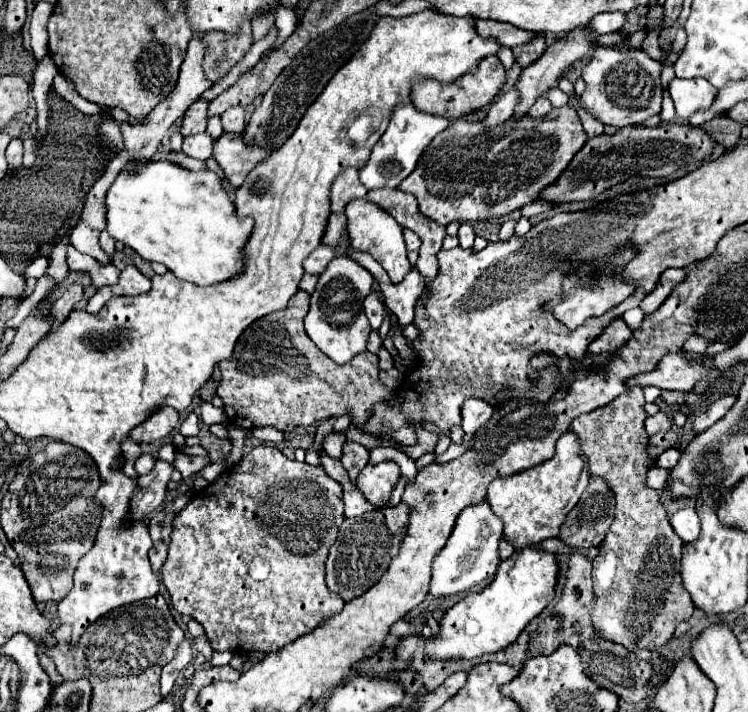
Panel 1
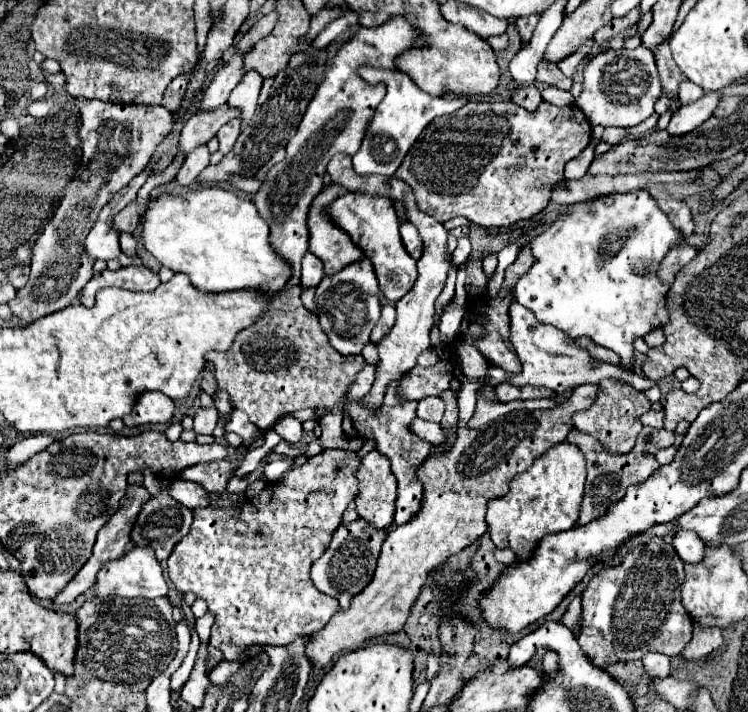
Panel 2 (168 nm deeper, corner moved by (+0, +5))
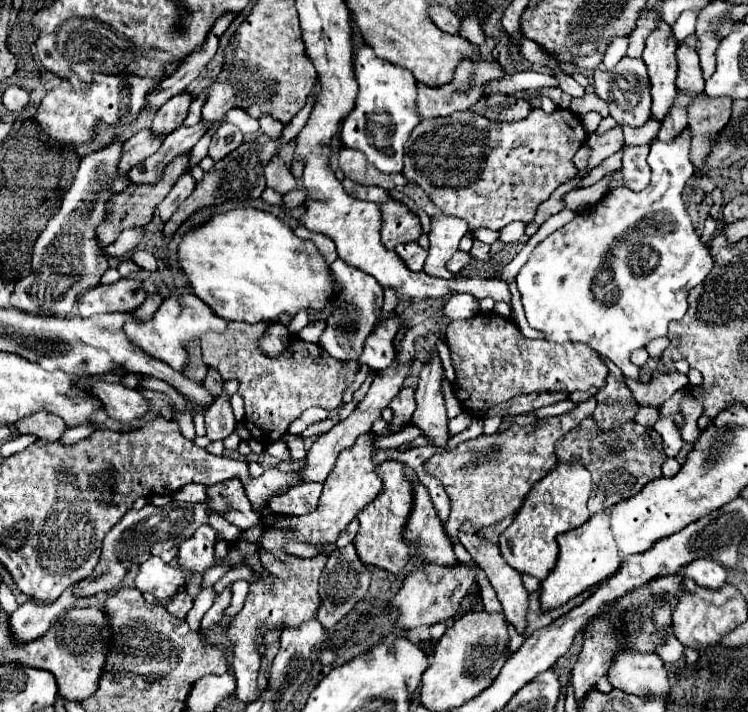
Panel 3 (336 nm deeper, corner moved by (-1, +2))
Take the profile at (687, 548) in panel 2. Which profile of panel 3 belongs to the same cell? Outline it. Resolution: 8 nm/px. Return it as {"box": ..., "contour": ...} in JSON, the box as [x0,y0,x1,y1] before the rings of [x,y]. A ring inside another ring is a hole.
{"box":[681,558,727,590],"contour":[[[697,558],[697,560],[689,562],[687,566],[683,566],[681,572],[687,574],[689,578],[693,578],[699,586],[713,588],[713,590],[723,586],[727,580],[725,568],[719,562],[713,562],[711,558]]]}

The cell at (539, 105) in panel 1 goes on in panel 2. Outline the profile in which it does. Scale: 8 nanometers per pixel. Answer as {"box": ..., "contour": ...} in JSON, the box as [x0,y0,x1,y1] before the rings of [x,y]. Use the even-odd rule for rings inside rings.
{"box":[510,85,542,111],"contour":[[[518,85],[512,91],[510,101],[516,103],[516,105],[520,105],[526,111],[536,111],[538,105],[542,103],[542,97],[540,97],[540,91],[536,89],[536,85]]]}

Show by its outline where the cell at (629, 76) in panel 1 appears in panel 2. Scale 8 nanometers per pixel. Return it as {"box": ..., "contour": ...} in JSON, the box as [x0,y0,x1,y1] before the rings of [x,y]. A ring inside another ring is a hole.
{"box":[576,45,662,127],"contour":[[[640,45],[634,51],[624,49],[620,53],[598,53],[584,69],[584,91],[576,99],[576,105],[584,111],[592,125],[634,127],[654,113],[654,103],[658,101],[660,93],[662,89],[654,55]]]}

